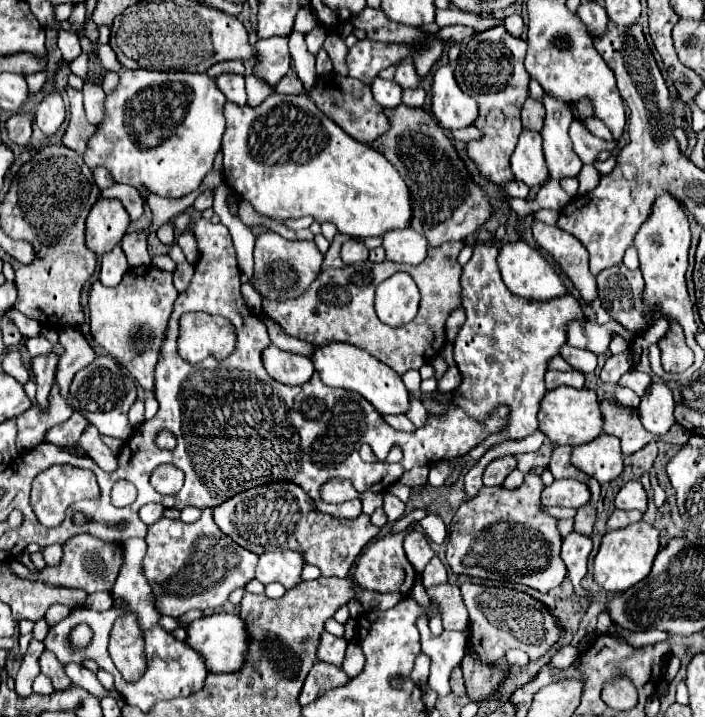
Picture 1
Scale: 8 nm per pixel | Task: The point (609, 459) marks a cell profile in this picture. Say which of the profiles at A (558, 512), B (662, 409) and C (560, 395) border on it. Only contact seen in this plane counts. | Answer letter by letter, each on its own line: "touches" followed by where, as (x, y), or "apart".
A: apart
B: apart
C: touches (589, 441)

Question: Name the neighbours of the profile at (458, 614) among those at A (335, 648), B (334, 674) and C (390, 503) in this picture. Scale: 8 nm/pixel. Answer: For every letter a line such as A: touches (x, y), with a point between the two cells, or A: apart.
A: apart
B: apart
C: apart

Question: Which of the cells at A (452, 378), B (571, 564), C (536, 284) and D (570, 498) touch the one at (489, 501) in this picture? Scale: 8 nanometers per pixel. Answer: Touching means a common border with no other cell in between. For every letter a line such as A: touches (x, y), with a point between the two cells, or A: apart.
A: apart
B: touches (561, 557)
C: apart
D: touches (540, 496)

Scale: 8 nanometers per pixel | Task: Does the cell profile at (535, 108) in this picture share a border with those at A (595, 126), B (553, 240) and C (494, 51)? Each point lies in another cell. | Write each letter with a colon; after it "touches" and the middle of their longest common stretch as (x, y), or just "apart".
A: apart
B: apart
C: touches (520, 115)

